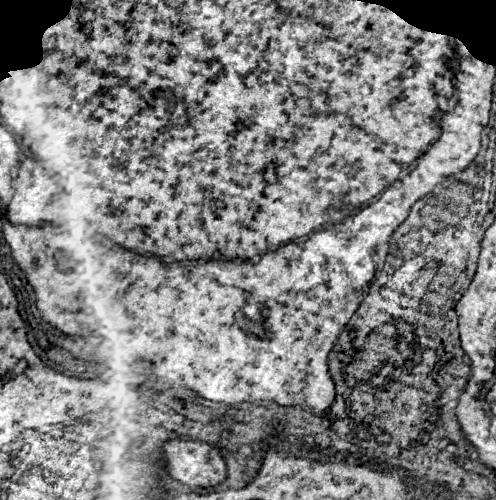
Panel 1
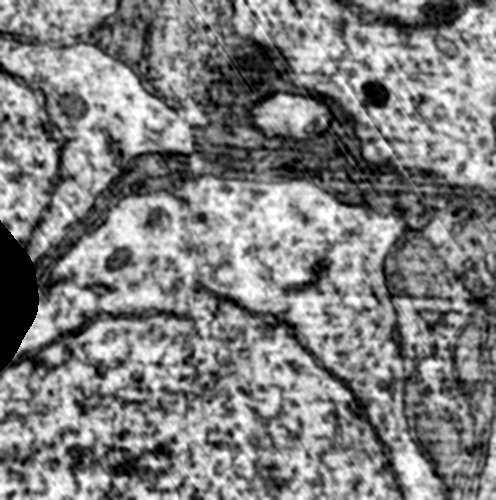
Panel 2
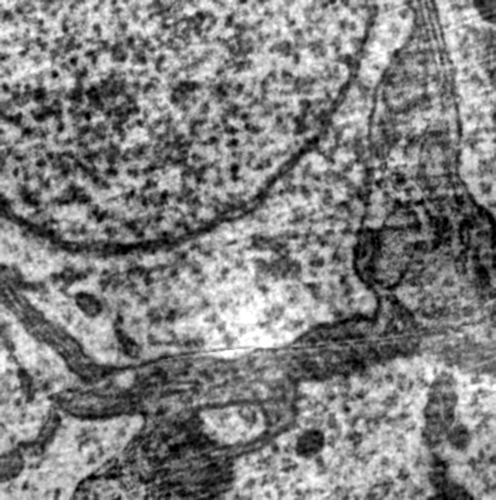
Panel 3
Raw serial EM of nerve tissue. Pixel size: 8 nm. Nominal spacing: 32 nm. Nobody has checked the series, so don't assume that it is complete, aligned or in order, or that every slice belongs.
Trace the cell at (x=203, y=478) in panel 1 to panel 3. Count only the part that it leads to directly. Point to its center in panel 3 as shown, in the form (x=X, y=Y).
(x=231, y=425)

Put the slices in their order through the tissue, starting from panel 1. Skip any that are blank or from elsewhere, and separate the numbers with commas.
1, 3, 2

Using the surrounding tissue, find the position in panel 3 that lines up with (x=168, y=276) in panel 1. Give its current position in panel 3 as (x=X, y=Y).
(x=179, y=254)

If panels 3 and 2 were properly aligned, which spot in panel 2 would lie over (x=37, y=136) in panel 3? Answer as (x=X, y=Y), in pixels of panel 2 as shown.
(x=71, y=429)

